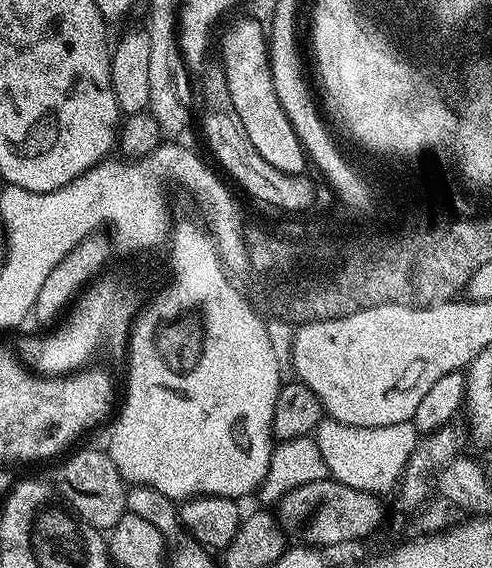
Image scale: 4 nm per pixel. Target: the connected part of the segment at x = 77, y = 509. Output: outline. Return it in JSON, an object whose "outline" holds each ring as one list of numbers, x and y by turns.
{"outline":[[105,450,78,451,58,471,57,494,70,502,68,507,73,514,103,533,116,526,127,512,127,490,127,484]]}

